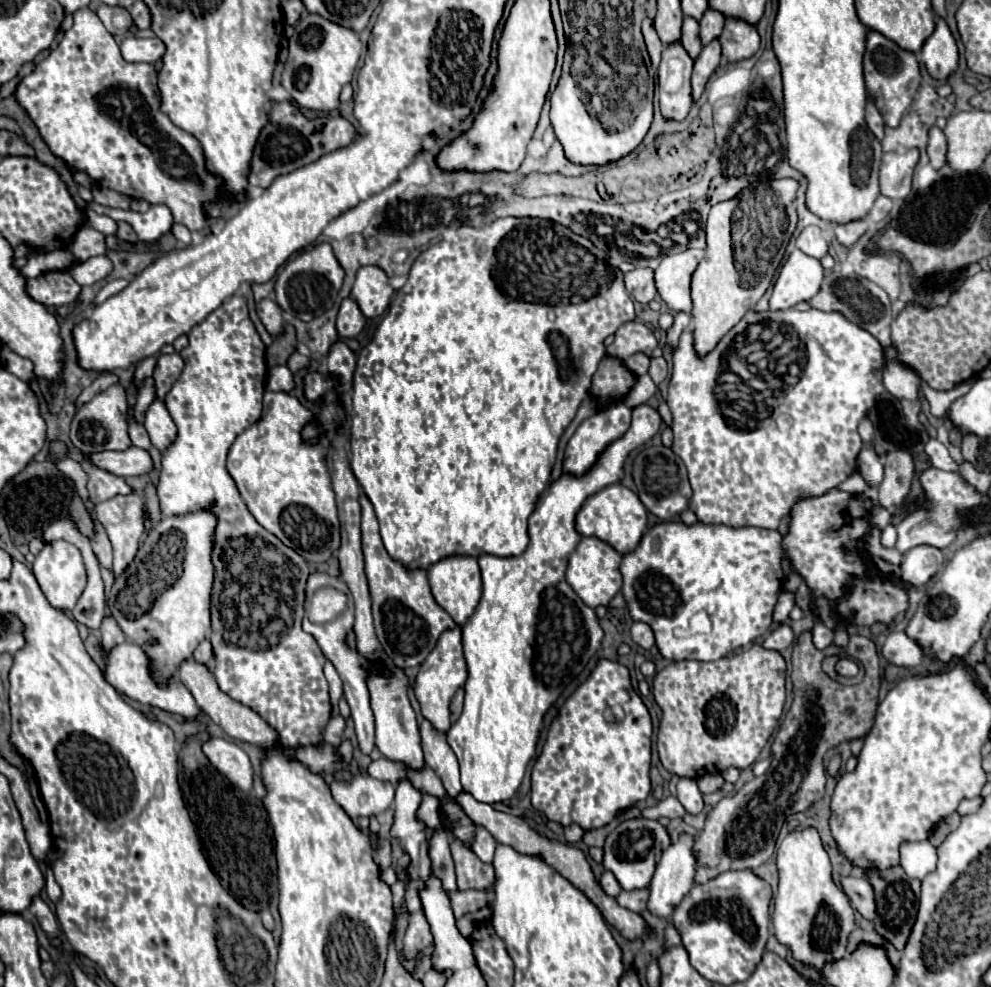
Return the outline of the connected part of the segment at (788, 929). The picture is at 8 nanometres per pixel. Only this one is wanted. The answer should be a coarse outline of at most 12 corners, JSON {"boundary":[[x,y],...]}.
{"boundary":[[815,829],[777,851],[777,941],[817,971],[847,957],[855,909]]}

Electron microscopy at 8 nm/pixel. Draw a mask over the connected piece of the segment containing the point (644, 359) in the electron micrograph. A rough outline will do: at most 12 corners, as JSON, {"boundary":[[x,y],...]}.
{"boundary":[[637,353],[625,361],[635,375],[645,375],[649,357]]}

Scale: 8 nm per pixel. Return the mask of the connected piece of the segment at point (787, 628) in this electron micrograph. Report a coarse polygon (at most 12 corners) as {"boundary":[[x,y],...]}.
{"boundary":[[779,625],[763,641],[765,649],[783,651],[795,639],[791,625]]}

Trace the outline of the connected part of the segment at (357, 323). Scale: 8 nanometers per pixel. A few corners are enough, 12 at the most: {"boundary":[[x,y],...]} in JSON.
{"boundary":[[351,297],[337,313],[339,337],[359,335],[365,317]]}

